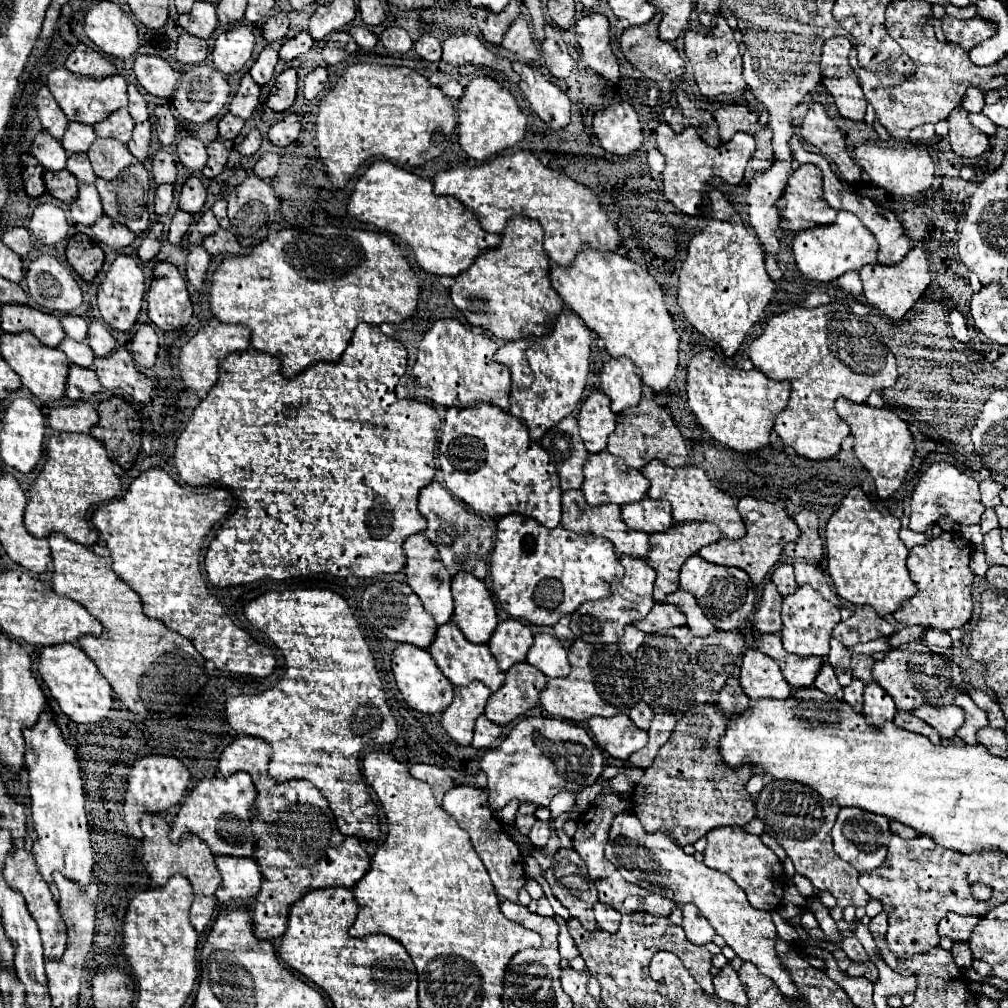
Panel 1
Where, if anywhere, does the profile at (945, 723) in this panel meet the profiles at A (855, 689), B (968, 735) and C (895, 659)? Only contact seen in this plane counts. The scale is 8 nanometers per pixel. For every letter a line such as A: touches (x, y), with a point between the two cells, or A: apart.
A: apart
B: touches (964, 716)
C: touches (933, 706)

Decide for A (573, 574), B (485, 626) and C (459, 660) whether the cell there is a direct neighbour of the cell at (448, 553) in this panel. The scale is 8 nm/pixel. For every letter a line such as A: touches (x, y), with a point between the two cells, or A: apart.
A: touches (491, 554)
B: touches (470, 574)
C: apart

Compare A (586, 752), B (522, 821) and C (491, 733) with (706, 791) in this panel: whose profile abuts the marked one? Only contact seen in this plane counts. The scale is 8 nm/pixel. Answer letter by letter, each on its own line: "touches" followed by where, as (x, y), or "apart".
A: apart
B: apart
C: apart

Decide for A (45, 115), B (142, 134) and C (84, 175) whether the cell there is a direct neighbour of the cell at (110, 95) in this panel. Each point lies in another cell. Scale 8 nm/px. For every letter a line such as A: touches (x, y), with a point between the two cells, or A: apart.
A: touches (57, 102)
B: apart
C: apart

